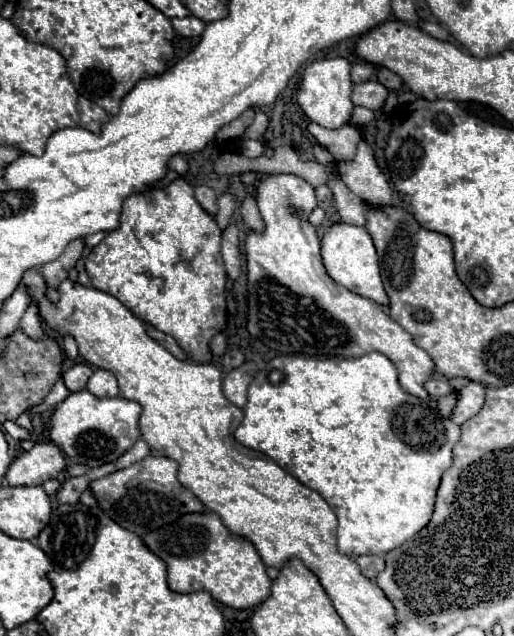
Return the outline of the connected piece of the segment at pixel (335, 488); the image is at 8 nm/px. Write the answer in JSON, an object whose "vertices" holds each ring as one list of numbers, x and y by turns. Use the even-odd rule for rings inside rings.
{"vertices":[[369,353,369,355,357,358,281,355,281,357,271,359,265,365,265,369,259,371,255,377,257,379,253,379,253,383,249,385,249,401,243,409,245,417,235,431,235,439,241,445,271,457,279,467,283,467,287,473,297,477,305,487,317,491,329,503,329,507,335,511,337,521,339,521,339,525,337,525,337,551,341,555,347,555,347,557,383,555,395,547,401,547,407,539,411,539,417,531,421,531,429,523,429,519,433,515,433,505,435,505,435,495,437,495,441,475,445,469,451,467,451,459,453,459,451,451,453,451,453,445,459,441,461,431,459,431,459,425,451,423,447,417,443,417,439,413,435,403,429,403,429,401,423,401,415,395,405,393,397,381,395,365,383,353]]}

